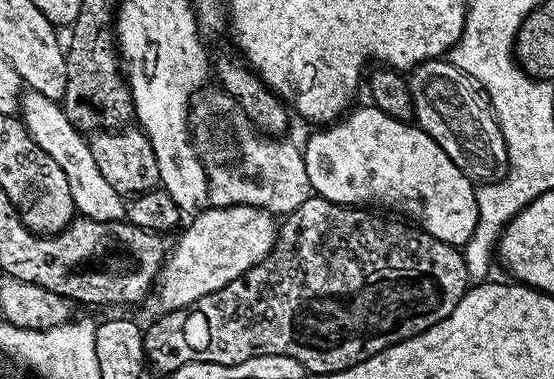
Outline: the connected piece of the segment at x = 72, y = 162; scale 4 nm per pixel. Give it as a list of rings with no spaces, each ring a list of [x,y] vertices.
[[[30,89],[21,96],[20,111],[32,141],[36,141],[36,145],[40,145],[40,149],[44,149],[44,153],[48,153],[48,157],[52,157],[52,161],[64,169],[64,177],[68,177],[68,189],[72,189],[75,212],[81,218],[105,223],[125,220],[127,200],[116,189],[112,189],[112,185],[108,185],[104,173],[100,173],[96,166],[96,157],[92,157],[87,136],[77,131],[72,121],[68,121],[61,106]]]

